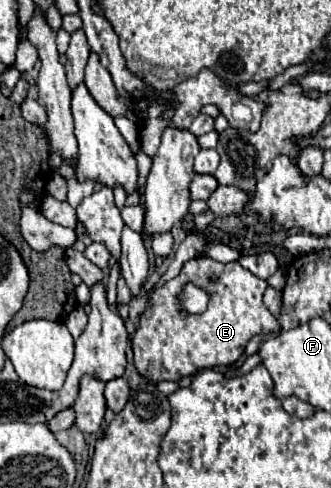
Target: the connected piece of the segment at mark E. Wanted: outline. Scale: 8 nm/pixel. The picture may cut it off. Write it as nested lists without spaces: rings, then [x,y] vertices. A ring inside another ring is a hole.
[[[204,255],[186,261],[178,277],[154,291],[152,307],[144,311],[140,325],[136,327],[132,349],[138,373],[148,377],[152,383],[180,381],[182,377],[196,375],[202,369],[234,363],[238,357],[242,357],[246,343],[254,335],[270,335],[280,331],[276,317],[262,303],[266,287],[266,279],[256,277],[238,261],[220,263]],[[188,281],[200,289],[208,289],[208,311],[188,315],[178,307],[178,293],[182,293]]]

